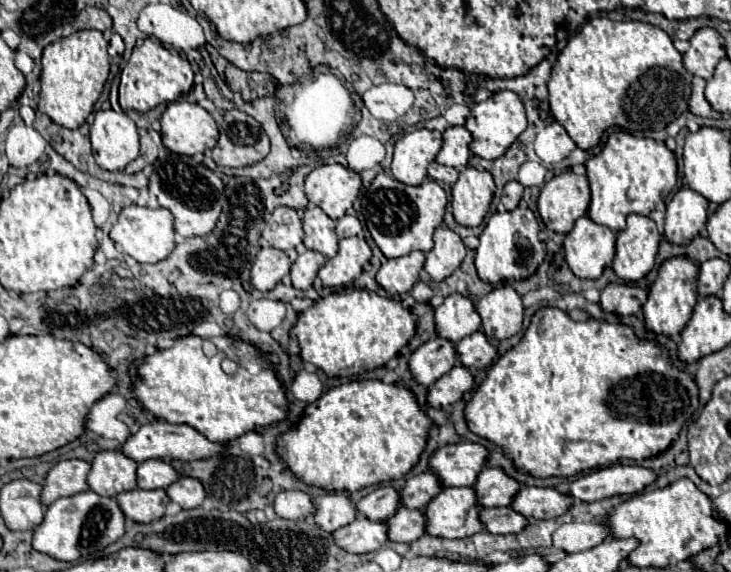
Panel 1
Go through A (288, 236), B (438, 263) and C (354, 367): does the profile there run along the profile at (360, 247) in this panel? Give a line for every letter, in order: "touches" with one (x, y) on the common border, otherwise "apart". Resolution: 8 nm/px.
A: apart
B: apart
C: touches (343, 286)

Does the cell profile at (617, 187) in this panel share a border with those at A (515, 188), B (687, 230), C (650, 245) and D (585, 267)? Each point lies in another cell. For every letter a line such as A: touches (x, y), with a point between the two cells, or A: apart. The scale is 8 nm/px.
A: apart
B: touches (672, 192)
C: touches (626, 218)
D: touches (601, 224)

